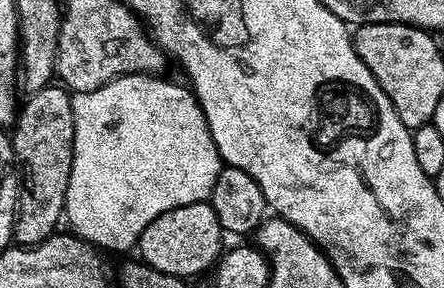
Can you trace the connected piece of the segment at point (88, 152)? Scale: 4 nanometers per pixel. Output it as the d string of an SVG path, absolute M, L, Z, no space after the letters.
M127 73L125 77L115 77L101 89L89 93L78 93L72 98L74 107L74 159L70 167L70 183L66 187L66 203L64 216L66 225L71 232L84 241L91 242L102 251L113 249L116 253L124 253L127 249L135 250L140 244L142 231L158 219L158 215L166 215L166 211L174 211L174 207L186 207L190 203L208 201L214 191L214 183L218 179L222 162L220 152L210 135L210 127L204 118L202 107L197 103L196 96L187 84L175 85L172 81L163 81L163 76L151 73Z

